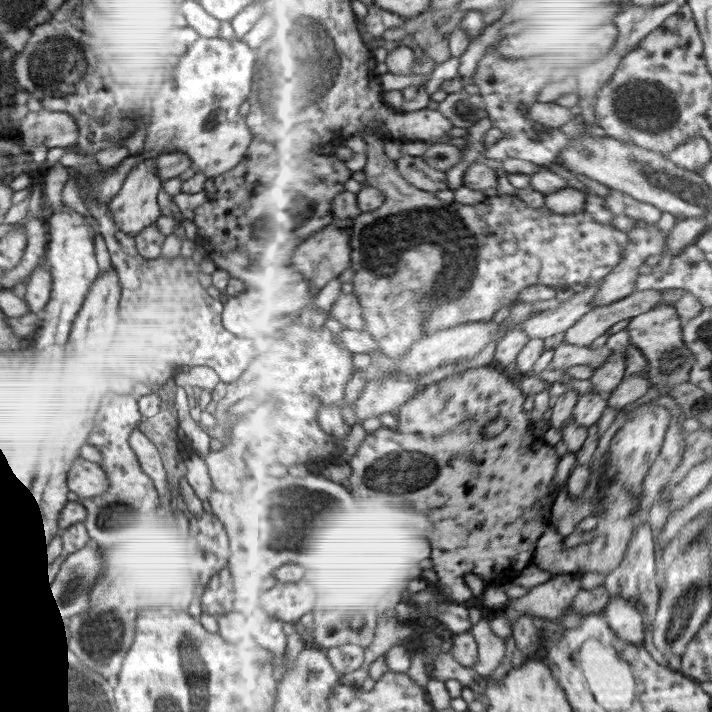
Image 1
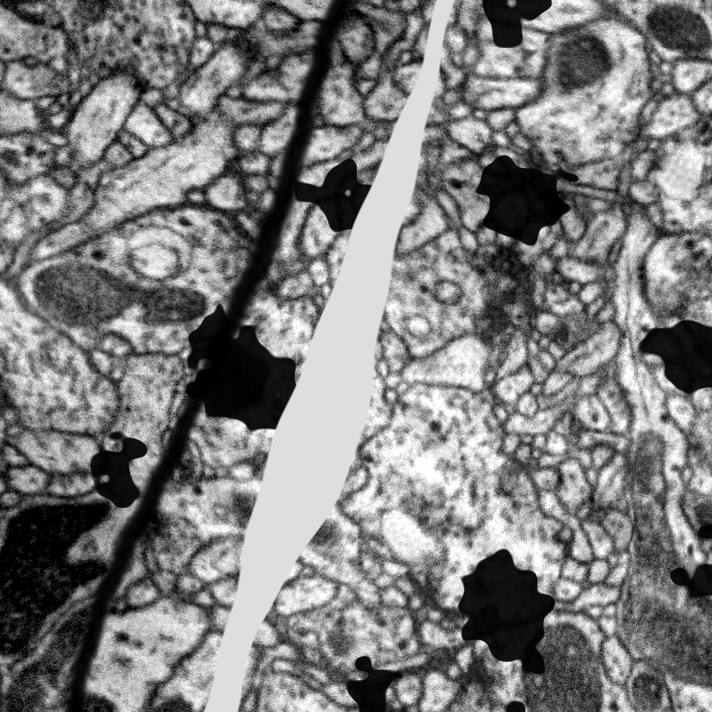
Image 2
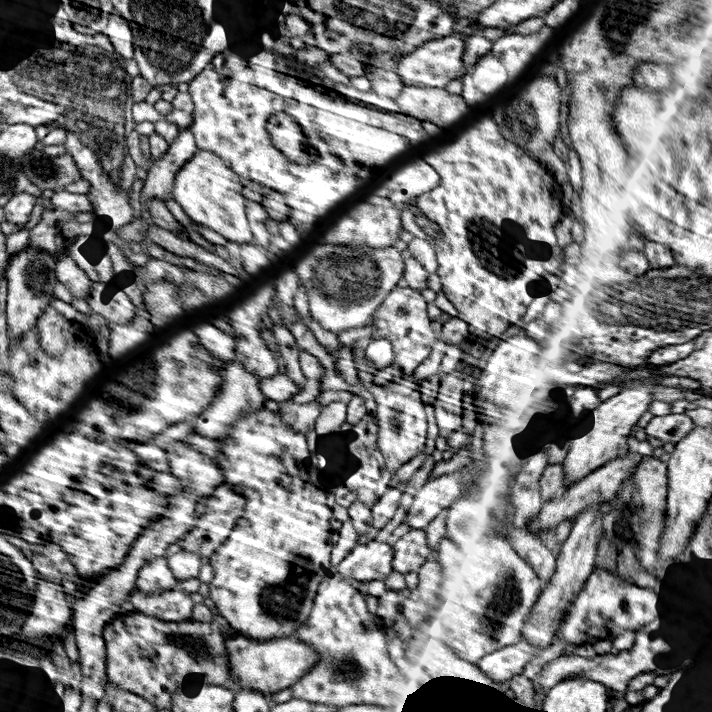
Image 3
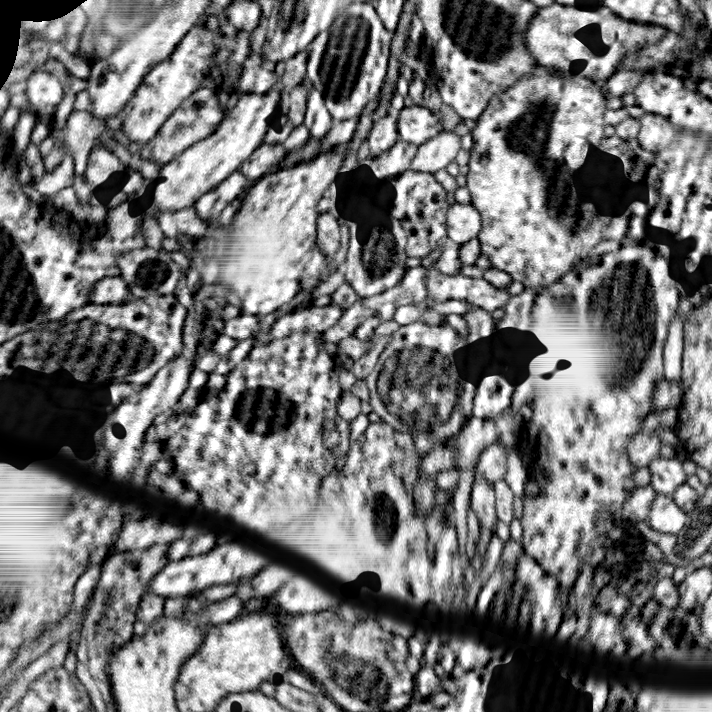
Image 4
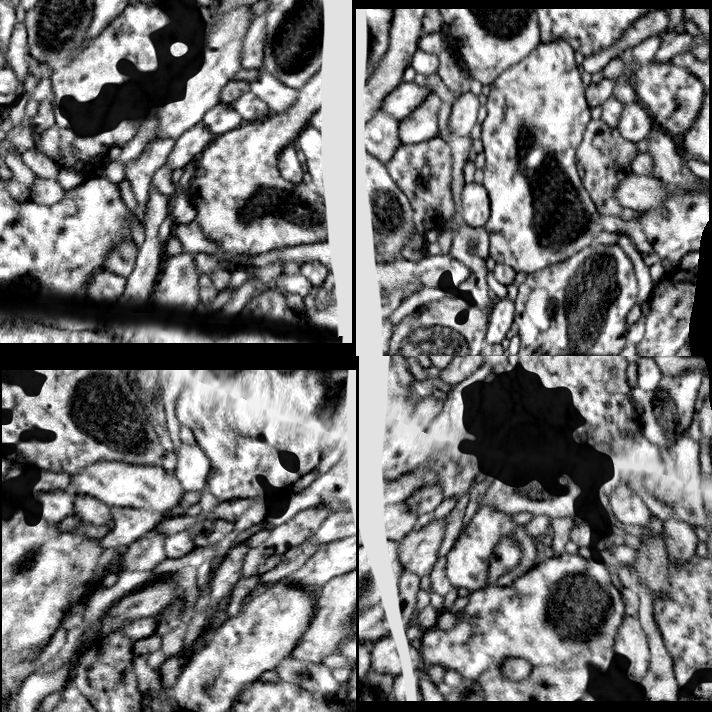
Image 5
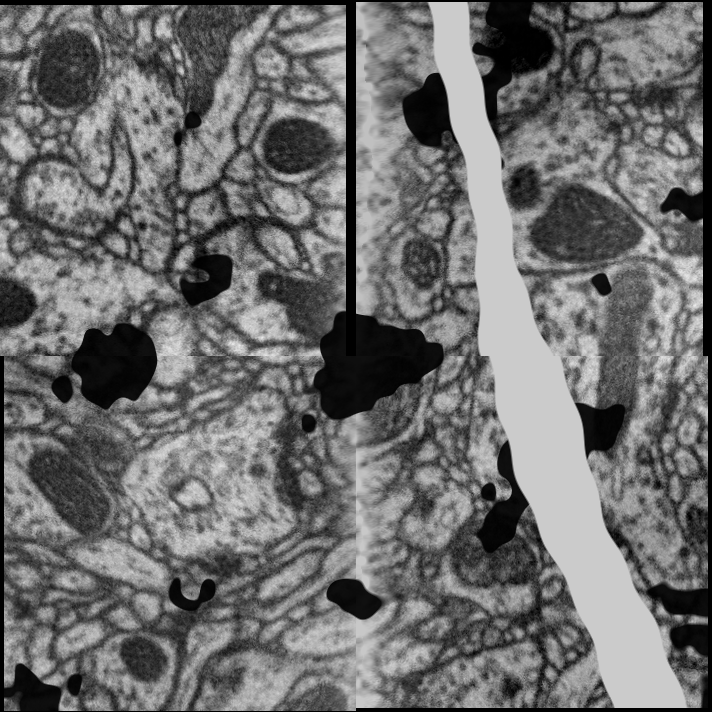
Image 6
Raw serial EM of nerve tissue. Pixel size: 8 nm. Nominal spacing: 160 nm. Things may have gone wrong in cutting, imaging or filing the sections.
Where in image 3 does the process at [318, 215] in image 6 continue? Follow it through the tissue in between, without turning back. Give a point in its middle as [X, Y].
[409, 553]

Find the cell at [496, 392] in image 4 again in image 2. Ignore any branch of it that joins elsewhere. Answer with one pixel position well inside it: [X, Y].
[507, 391]

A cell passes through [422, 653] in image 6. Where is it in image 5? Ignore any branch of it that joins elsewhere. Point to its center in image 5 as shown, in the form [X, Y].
[467, 561]

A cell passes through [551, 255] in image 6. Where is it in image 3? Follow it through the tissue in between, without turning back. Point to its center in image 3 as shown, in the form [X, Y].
[268, 571]

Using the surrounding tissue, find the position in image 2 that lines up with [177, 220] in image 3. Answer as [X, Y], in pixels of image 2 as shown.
[604, 471]

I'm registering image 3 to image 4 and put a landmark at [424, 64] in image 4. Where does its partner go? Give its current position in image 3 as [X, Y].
[382, 621]

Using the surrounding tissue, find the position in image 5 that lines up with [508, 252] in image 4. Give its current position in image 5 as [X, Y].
[507, 243]

